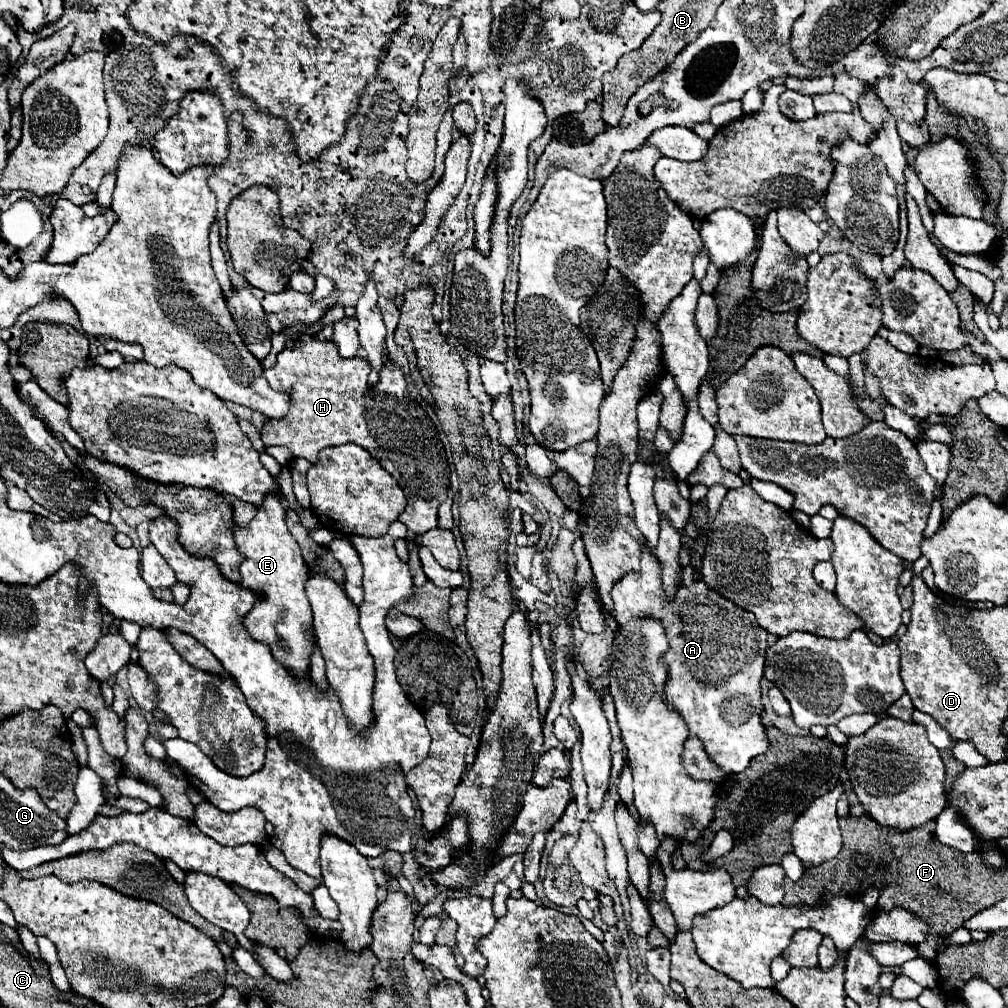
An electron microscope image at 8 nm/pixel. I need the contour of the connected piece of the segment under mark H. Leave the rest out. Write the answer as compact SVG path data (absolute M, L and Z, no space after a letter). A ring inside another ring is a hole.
M312 337L310 341L294 341L286 347L278 355L278 363L264 371L264 377L272 389L280 389L292 399L284 419L274 419L274 425L262 427L260 435L266 447L286 445L294 457L304 457L310 463L316 463L322 449L356 443L378 459L398 481L408 497L408 505L398 517L408 527L408 565L414 585L424 585L428 579L422 571L414 537L438 527L436 513L440 503L448 497L450 465L434 423L406 391L402 369L386 361L380 371L380 381L368 387L368 361L358 357L342 359L334 343L324 343Z

